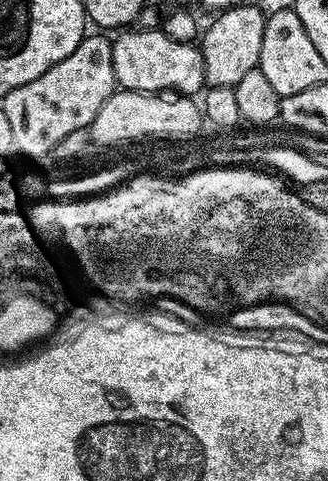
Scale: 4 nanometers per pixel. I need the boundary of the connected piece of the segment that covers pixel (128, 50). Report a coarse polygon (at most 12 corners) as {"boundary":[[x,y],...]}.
{"boundary":[[160,28],[111,41],[114,80],[141,94],[194,96],[201,49]]}

